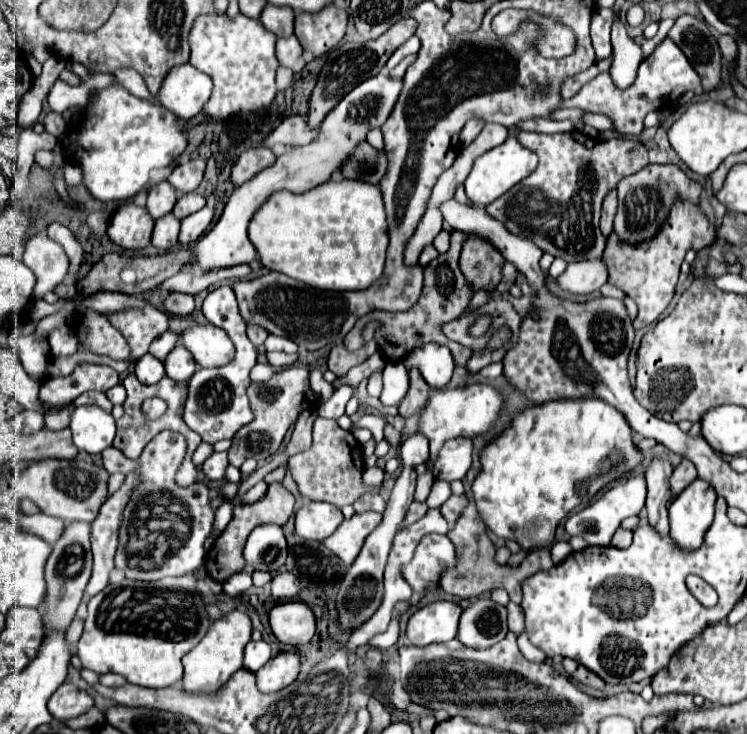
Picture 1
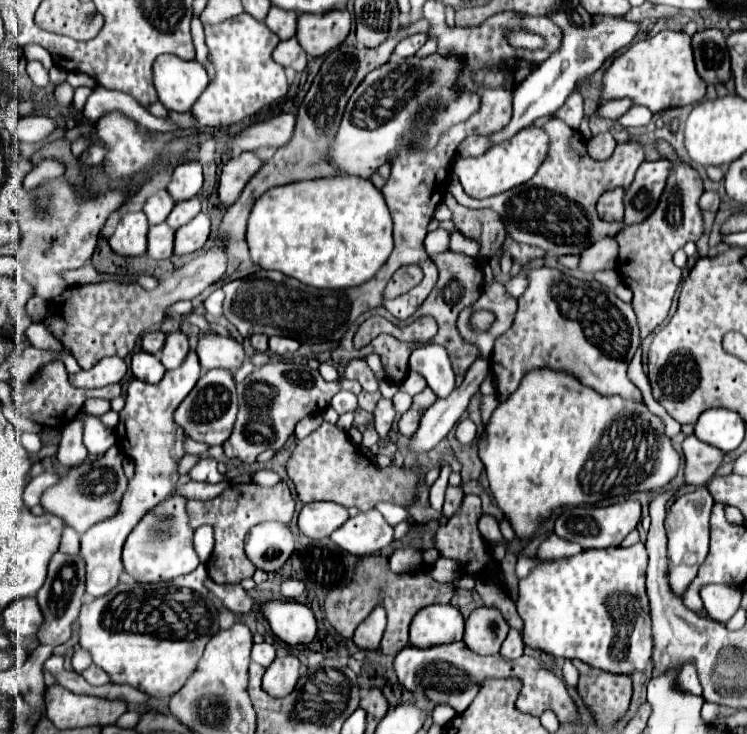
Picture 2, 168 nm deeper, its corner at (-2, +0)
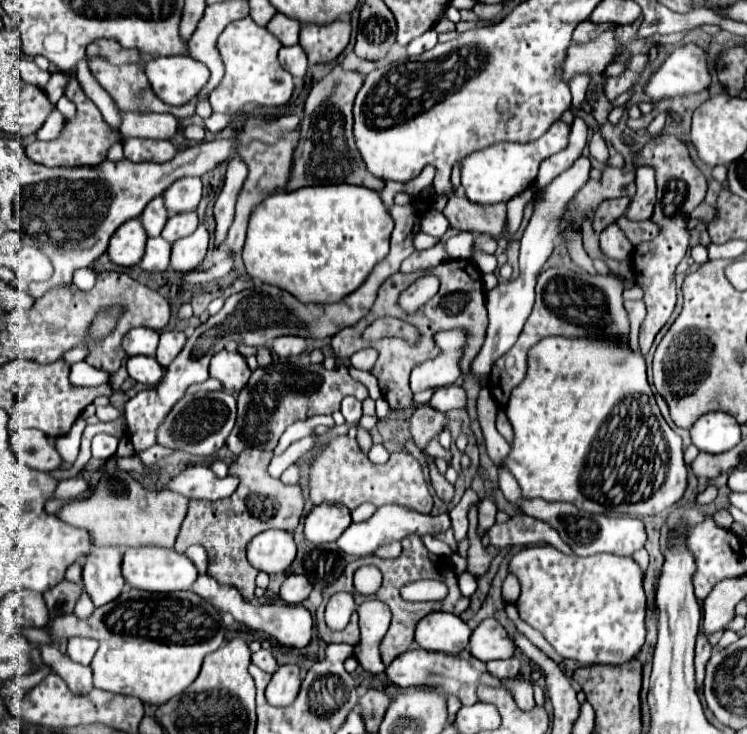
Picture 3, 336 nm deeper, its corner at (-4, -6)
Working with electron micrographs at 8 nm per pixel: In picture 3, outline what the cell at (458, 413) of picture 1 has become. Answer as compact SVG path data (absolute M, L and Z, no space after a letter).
M400 541L391 543L387 547L384 548L379 548L376 552L375 555L383 558L383 559L394 559L400 556L402 552L402 545Z

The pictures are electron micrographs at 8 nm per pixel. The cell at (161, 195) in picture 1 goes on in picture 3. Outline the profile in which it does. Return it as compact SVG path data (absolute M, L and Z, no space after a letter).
M162 196L154 198L154 200L144 208L144 212L140 214L140 220L142 220L148 236L158 236L158 234L162 232L164 224L166 224L166 220L168 220L168 210L166 210L166 206L164 206L164 198L162 198Z

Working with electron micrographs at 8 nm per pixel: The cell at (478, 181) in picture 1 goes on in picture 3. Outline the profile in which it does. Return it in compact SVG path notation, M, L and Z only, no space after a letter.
M558 120L550 126L550 130L544 136L540 136L534 142L526 142L526 144L500 142L486 150L478 150L466 156L462 160L462 186L466 198L476 204L498 204L498 202L508 202L512 196L524 192L528 186L534 184L540 162L566 148L568 132L570 132L570 124Z

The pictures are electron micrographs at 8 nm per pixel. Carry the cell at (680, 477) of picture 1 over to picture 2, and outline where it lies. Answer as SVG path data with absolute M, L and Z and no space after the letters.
M690 436L682 442L686 466L684 466L684 476L686 484L694 486L706 486L708 480L714 476L716 468L722 464L724 452L700 442L696 436Z

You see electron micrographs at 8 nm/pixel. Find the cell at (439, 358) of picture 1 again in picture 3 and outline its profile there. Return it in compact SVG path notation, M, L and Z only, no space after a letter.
M455 384L440 386L434 390L430 404L438 408L440 412L448 412L452 408L464 408L466 406L466 392Z

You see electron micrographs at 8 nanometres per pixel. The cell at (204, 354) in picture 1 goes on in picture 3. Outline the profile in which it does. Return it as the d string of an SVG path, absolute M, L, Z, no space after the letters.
M220 350L210 360L210 376L218 378L226 388L242 390L250 378L250 368L240 352Z

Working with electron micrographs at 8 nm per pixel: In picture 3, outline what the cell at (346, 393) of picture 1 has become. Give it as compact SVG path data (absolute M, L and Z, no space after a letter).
M346 396L342 400L340 412L344 414L344 418L346 418L348 424L358 424L358 420L362 416L362 402L358 402L354 396Z

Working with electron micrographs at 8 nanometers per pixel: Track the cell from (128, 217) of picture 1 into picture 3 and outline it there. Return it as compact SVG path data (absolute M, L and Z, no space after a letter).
M140 218L124 222L114 232L114 238L110 238L108 256L118 266L126 266L126 268L136 266L144 256L146 240L148 240L148 236L146 236L146 230L144 230Z

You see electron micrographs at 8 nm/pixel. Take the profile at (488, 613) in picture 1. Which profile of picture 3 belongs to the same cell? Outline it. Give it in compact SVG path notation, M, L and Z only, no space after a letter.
M486 618L472 632L468 650L474 658L478 658L482 662L490 662L490 660L498 660L498 658L510 658L510 654L514 654L516 646L498 620Z

